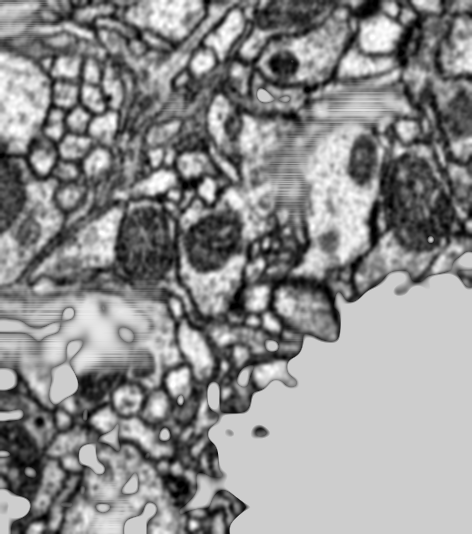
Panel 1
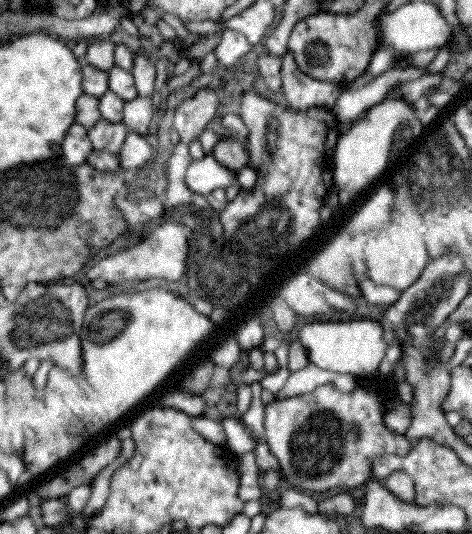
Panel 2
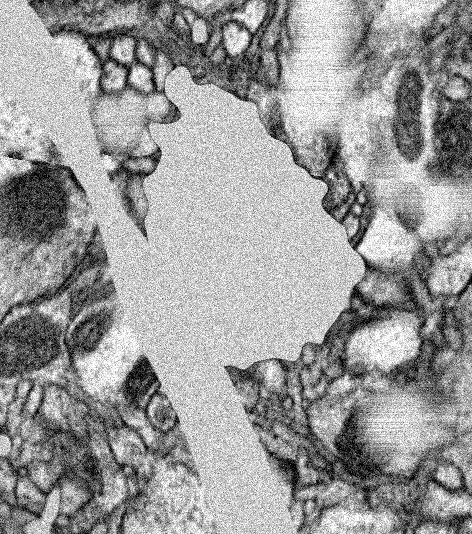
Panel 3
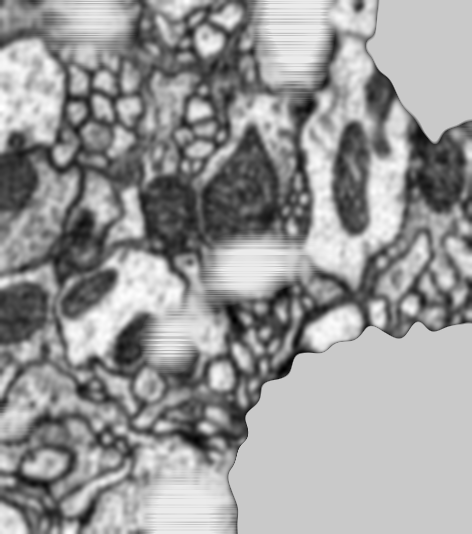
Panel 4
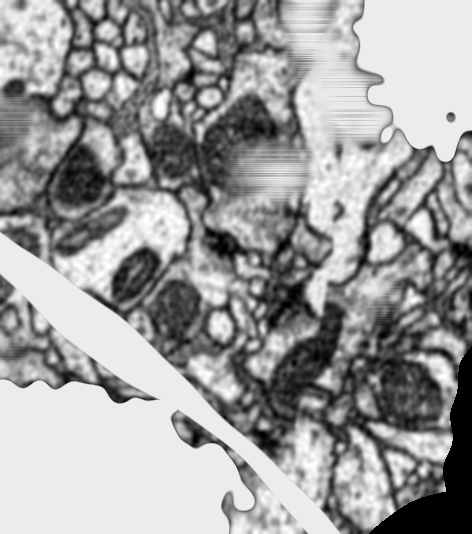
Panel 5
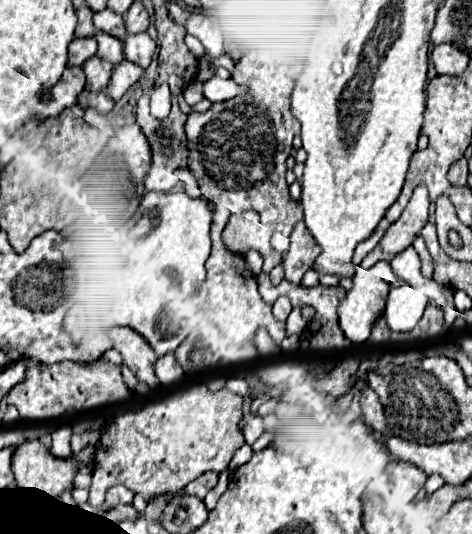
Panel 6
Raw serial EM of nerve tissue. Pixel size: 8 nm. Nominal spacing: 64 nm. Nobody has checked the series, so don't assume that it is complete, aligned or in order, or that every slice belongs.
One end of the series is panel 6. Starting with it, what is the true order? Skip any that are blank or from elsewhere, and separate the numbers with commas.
6, 5, 4, 3, 2, 1

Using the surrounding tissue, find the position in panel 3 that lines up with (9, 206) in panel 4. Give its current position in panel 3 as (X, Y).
(37, 228)

